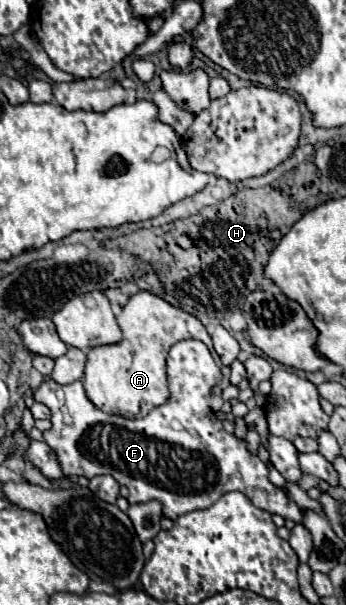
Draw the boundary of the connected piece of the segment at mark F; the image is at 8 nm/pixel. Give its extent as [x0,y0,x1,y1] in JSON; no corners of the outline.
[35,339,303,523]

